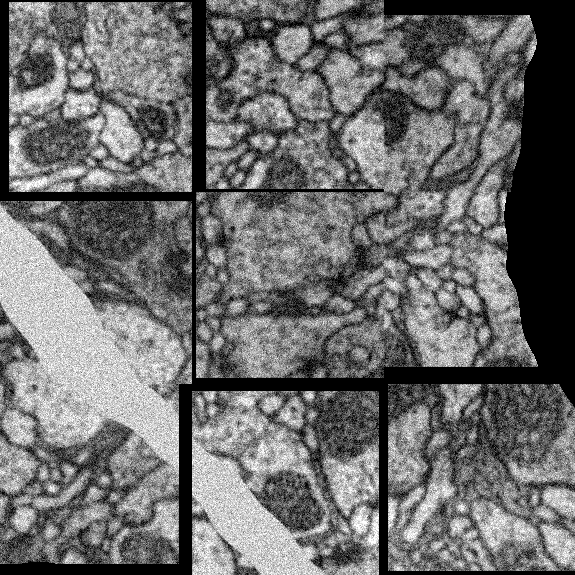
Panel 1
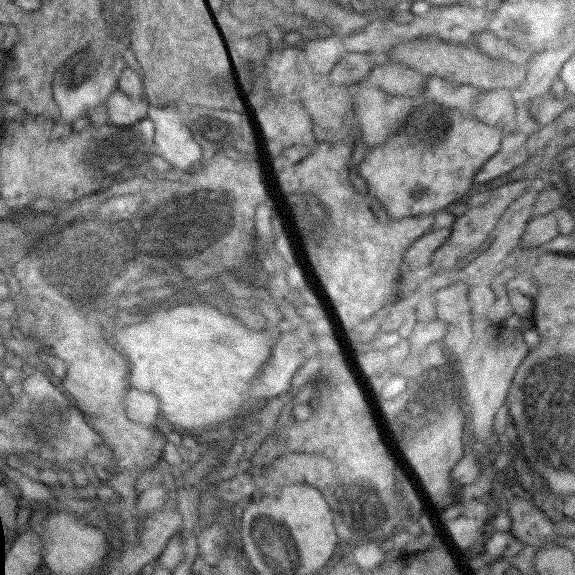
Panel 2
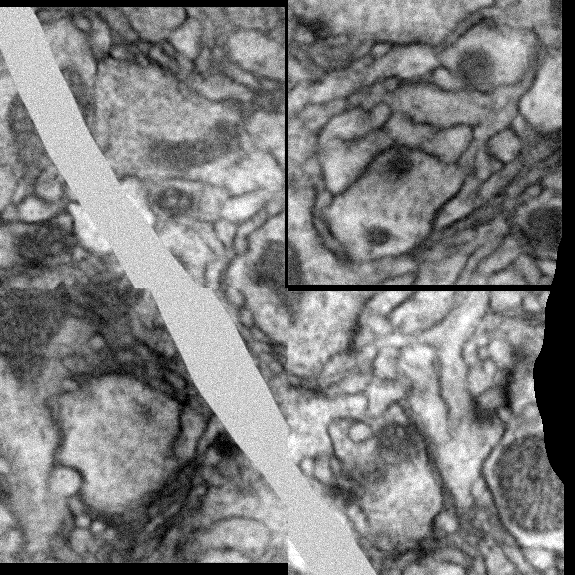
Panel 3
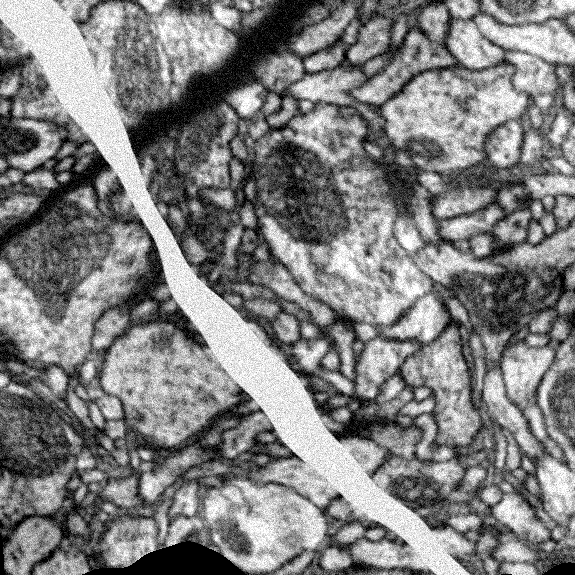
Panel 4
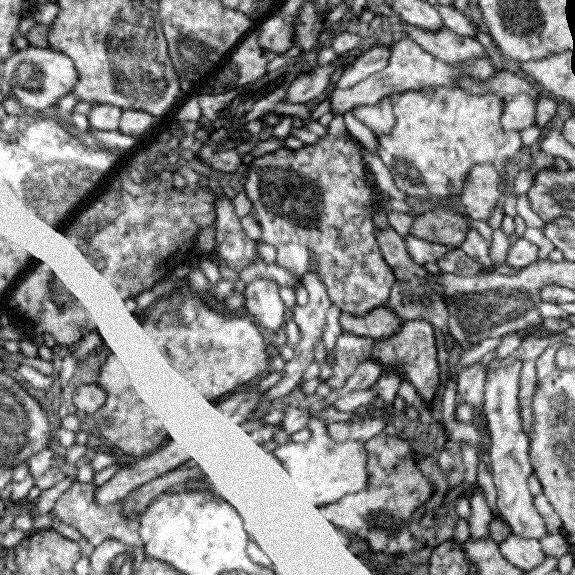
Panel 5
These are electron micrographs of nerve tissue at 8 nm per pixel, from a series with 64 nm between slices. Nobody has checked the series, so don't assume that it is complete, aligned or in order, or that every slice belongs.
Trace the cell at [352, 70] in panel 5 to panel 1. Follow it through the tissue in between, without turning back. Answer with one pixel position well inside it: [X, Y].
[377, 56]

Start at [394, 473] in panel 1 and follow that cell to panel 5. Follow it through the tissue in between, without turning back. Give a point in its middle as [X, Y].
[414, 348]

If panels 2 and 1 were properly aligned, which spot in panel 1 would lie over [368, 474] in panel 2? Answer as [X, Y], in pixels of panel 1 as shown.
[297, 471]

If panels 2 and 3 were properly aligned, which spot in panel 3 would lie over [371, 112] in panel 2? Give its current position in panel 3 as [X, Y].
[331, 159]

